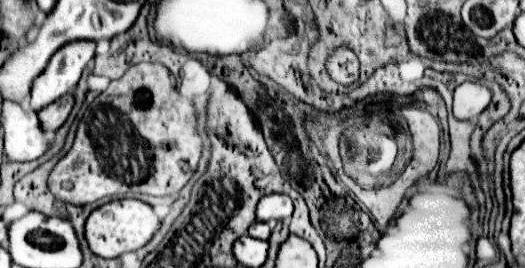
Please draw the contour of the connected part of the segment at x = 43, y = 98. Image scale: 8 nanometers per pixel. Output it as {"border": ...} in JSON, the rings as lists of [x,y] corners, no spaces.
{"border":[[[80,41],[80,43],[68,43],[56,55],[52,55],[48,67],[42,75],[36,77],[32,85],[30,95],[30,107],[32,111],[44,109],[48,103],[54,103],[60,99],[60,95],[72,93],[86,69],[86,65],[94,57],[96,43],[92,41]]]}

